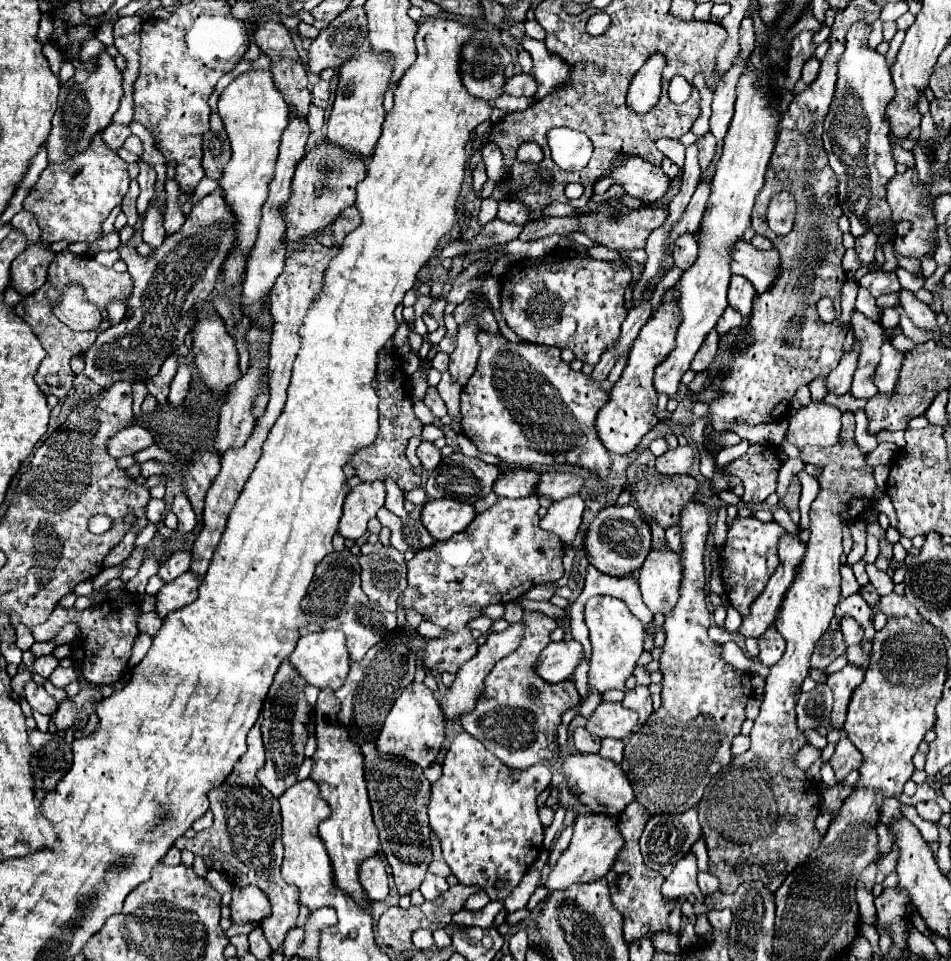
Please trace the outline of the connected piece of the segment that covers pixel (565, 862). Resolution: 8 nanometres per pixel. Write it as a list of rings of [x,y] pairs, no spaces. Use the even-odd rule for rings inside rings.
[[[590,813],[590,815],[580,815],[576,817],[574,821],[574,837],[568,845],[568,849],[560,855],[556,867],[550,871],[550,877],[548,877],[548,891],[552,889],[566,889],[574,883],[588,883],[588,881],[596,881],[600,877],[604,877],[620,849],[624,847],[624,837],[618,833],[618,817],[604,817],[604,813]]]

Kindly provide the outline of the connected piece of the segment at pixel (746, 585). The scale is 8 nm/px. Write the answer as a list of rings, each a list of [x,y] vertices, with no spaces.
[[[736,517],[732,525],[728,527],[728,539],[720,553],[720,573],[722,583],[726,589],[726,597],[730,605],[740,613],[748,615],[750,603],[762,593],[764,585],[772,577],[772,573],[778,567],[778,541],[784,535],[784,527],[780,527],[776,521],[762,523],[754,517]]]

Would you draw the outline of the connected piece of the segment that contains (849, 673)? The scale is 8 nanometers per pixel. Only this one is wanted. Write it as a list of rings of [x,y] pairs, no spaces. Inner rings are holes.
[[[846,665],[838,673],[828,675],[826,683],[834,691],[834,709],[830,715],[830,725],[834,729],[842,729],[852,691],[862,683],[862,679],[864,679],[864,671],[856,665]]]

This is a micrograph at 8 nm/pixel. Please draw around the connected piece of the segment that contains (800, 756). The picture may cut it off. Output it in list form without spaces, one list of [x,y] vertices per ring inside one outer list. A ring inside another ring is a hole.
[[[804,745],[796,755],[794,755],[794,761],[796,761],[796,767],[800,767],[800,769],[808,769],[818,757],[820,757],[820,749],[816,749],[816,747],[812,747],[812,745]]]

